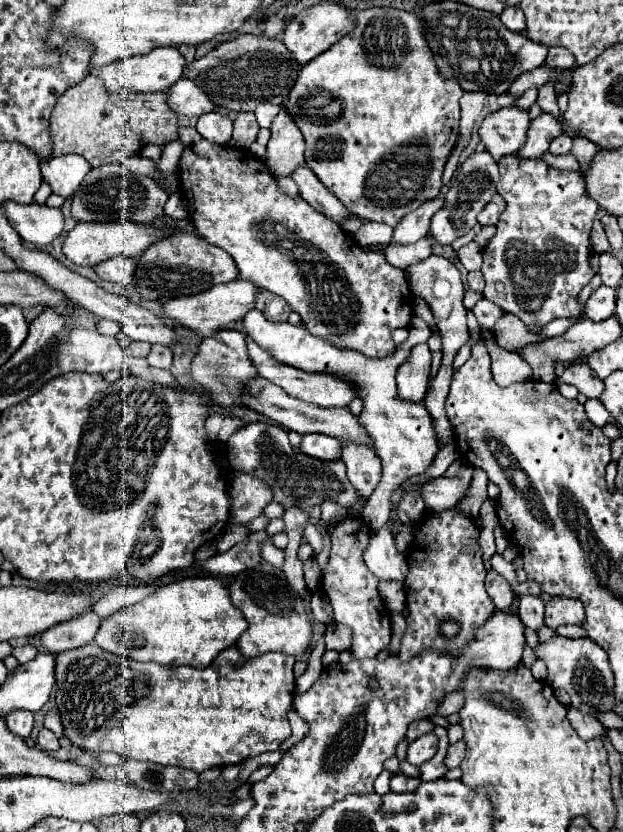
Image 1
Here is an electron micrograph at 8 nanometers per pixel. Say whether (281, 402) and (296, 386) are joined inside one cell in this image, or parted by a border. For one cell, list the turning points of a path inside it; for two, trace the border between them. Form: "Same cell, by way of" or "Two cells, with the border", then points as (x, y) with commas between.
Two cells, with the border (260, 377), (272, 381), (277, 387), (283, 388), (284, 392), (298, 400), (316, 404), (316, 406), (321, 406), (322, 408), (348, 407)

